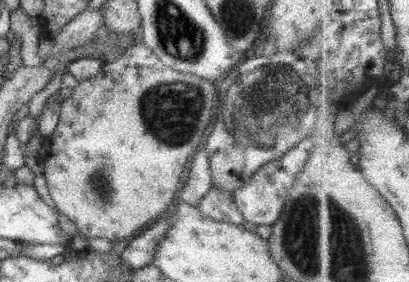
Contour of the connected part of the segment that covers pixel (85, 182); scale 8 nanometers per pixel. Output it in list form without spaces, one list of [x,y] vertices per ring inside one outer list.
[[[140,39],[127,48],[120,57],[116,57],[112,63],[103,64],[98,70],[96,76],[86,80],[79,81],[79,85],[73,90],[70,97],[61,102],[59,122],[56,130],[51,136],[45,139],[43,148],[47,151],[48,156],[44,160],[43,176],[47,181],[48,191],[52,201],[56,203],[56,208],[67,216],[78,230],[87,239],[90,238],[107,238],[111,242],[120,242],[121,240],[132,240],[147,226],[153,224],[161,217],[166,215],[166,210],[180,186],[180,178],[184,172],[184,164],[188,162],[190,156],[196,154],[199,148],[202,148],[202,136],[208,124],[212,122],[216,109],[216,88],[213,81],[184,72],[178,72],[168,65],[164,64]]]

